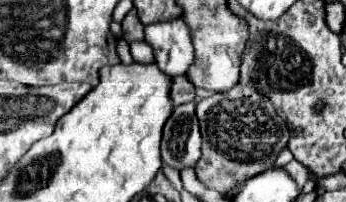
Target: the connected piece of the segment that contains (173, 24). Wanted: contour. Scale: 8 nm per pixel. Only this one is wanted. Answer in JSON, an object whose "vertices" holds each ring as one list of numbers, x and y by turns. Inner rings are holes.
{"vertices":[[183,18,145,26,145,40,153,46,157,66,165,74,169,76,185,74,193,64,195,56,193,38]]}

